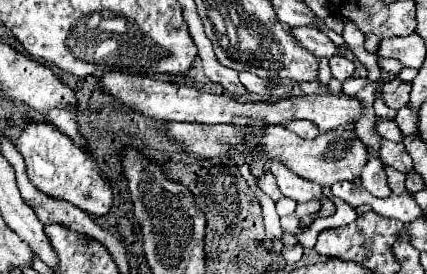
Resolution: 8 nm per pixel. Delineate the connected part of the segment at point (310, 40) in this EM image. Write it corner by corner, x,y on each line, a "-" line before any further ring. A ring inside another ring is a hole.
293,27
291,35
317,57
331,59
331,57
341,55
341,49
323,31
315,29
315,27

